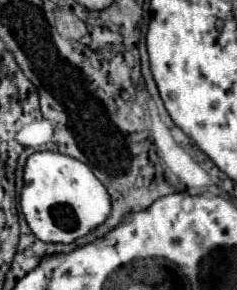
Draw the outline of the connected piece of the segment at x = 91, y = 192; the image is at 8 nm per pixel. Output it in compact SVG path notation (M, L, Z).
M36 151L24 165L20 207L30 231L40 241L72 243L106 221L110 215L110 195L86 163L54 151Z

